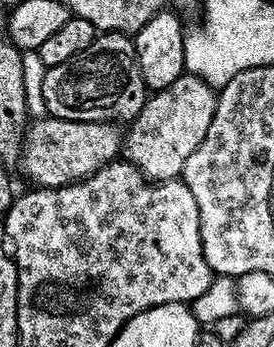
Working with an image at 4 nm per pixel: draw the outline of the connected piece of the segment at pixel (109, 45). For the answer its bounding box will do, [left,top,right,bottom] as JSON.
[43,32,148,124]

